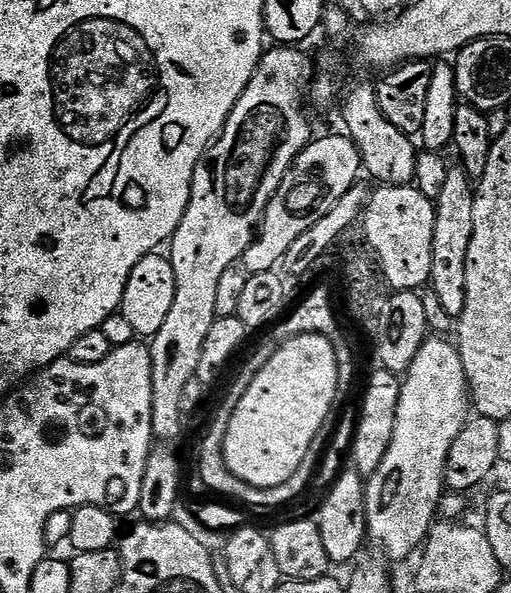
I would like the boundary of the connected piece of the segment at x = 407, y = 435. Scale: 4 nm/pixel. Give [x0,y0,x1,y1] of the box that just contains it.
[365,338,471,561]

